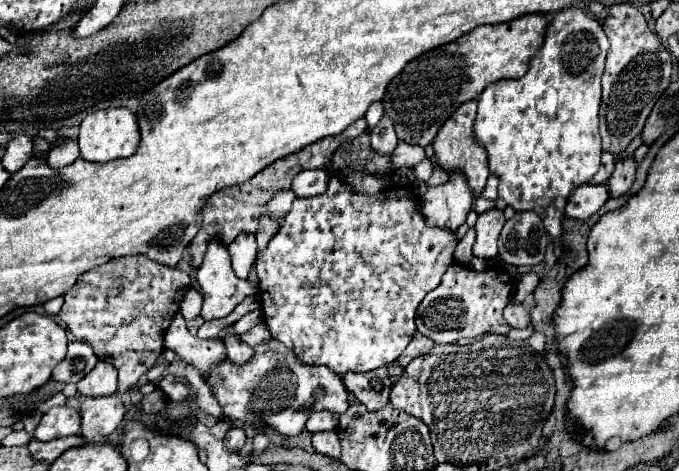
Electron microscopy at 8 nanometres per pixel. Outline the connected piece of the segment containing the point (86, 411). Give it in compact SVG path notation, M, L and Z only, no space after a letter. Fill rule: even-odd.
M117 395L85 399L81 405L81 435L87 443L105 443L123 417L125 405Z

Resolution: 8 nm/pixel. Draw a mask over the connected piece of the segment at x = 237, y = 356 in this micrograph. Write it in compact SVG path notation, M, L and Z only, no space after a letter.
M229 333L229 335L225 335L221 341L225 343L227 357L229 357L233 363L247 363L249 357L253 355L253 347L245 345L237 333Z

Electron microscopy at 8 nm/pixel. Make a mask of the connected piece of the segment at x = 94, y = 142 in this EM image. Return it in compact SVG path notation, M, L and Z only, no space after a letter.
M99 109L83 119L79 125L79 149L85 161L107 163L117 157L129 157L139 145L139 125L129 109Z

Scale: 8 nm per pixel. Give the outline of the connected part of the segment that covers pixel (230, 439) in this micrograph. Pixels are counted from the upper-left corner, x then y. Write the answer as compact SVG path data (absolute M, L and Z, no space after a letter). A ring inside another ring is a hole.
M231 427L223 439L223 445L227 447L227 451L241 451L245 445L245 431L239 427Z

